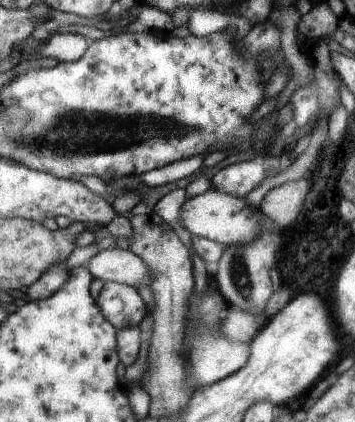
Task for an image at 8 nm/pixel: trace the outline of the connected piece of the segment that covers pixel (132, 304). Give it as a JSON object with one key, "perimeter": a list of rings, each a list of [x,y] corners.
{"perimeter":[[[103,282],[95,299],[102,314],[116,329],[138,326],[148,309],[136,288],[118,282]]]}

